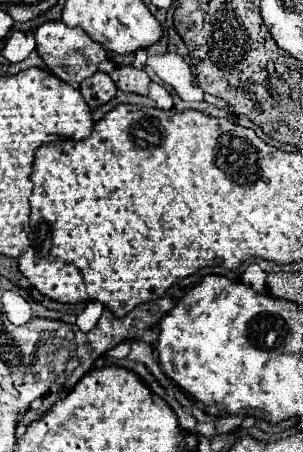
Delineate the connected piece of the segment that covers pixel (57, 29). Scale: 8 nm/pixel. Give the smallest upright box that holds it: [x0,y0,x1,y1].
[36,22,106,82]

